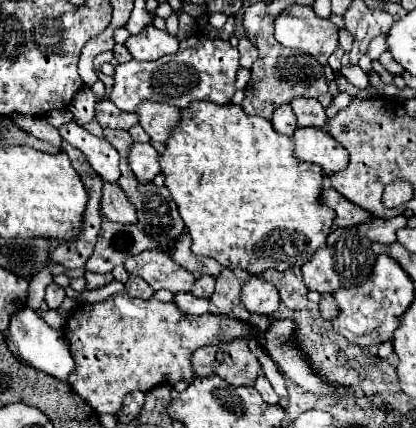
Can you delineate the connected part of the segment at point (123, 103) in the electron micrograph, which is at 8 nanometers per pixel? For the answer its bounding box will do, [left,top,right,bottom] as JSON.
[109,33,239,113]

